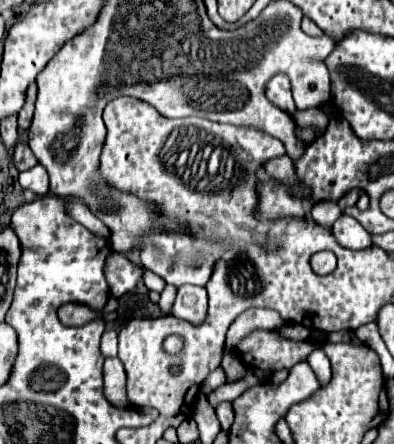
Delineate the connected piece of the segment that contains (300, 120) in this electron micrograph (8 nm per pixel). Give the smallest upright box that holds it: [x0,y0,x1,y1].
[293,108,329,134]

